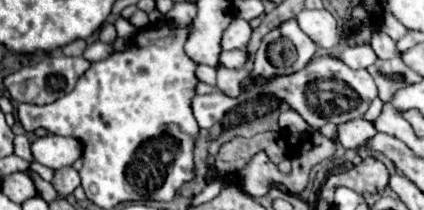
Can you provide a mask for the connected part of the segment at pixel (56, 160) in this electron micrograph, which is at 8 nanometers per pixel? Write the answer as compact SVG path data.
M48 134L44 138L36 138L32 142L32 156L42 166L50 166L54 170L74 164L82 154L82 144L76 138Z

